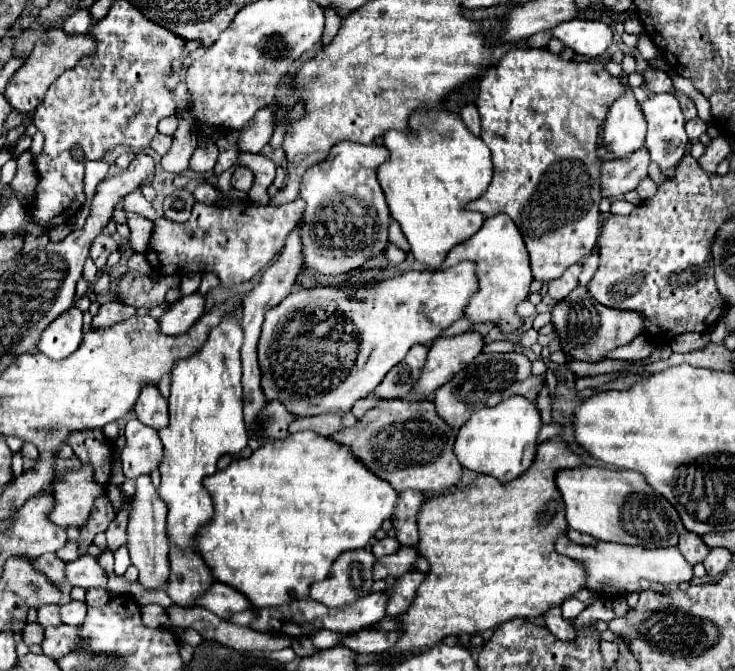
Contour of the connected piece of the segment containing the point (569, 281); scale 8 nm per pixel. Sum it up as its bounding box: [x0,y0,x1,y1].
[548,263,582,301]

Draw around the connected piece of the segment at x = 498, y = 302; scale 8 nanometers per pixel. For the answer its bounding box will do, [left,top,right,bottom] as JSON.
[440,213,532,333]

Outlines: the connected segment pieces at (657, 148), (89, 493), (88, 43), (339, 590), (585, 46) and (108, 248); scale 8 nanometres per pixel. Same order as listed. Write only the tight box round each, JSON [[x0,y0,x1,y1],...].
[[640,93,690,169],[50,465,104,529],[4,29,96,113],[310,549,374,607],[550,19,612,57],[89,234,119,270]]

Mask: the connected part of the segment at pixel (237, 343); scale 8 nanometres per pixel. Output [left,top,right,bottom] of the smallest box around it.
[158,315,248,549]

